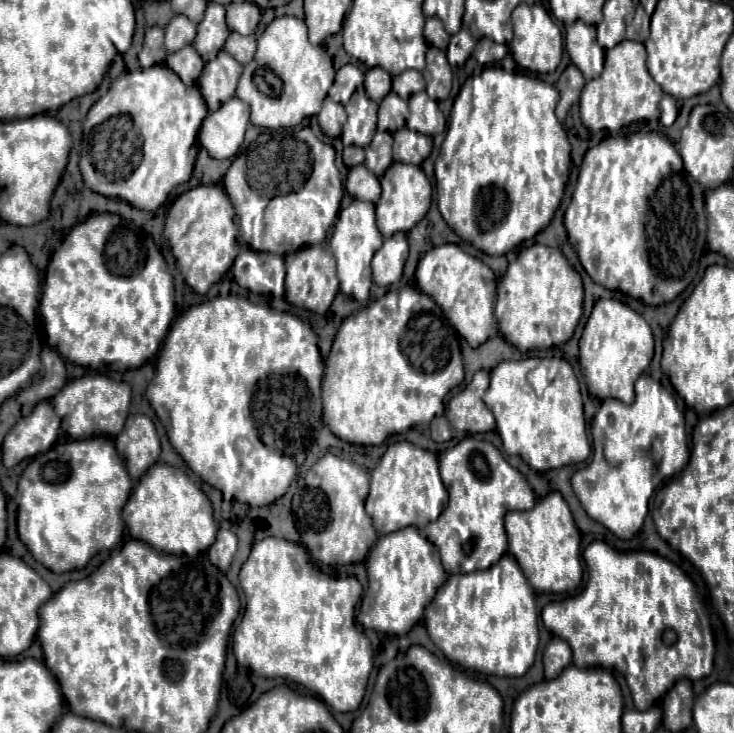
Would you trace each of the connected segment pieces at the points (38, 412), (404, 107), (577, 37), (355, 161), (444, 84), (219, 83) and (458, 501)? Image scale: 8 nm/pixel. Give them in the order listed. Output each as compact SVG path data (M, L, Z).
M40 401L28 417L22 417L2 443L4 465L14 467L26 457L46 453L58 437L60 419L48 401Z
M394 91L386 95L386 99L380 101L380 111L378 111L378 131L388 131L394 133L406 125L410 111L408 111L408 102L404 99L398 99Z
M578 21L566 29L565 50L586 81L599 76L604 68L605 51L596 40L596 27Z
M354 147L354 151L344 151L344 165L346 167L354 167L364 163L364 151L358 151L358 147Z
M430 47L426 54L426 67L422 72L427 84L426 92L432 99L445 100L452 88L453 71L446 53Z
M220 51L214 61L206 63L198 87L210 111L216 111L222 103L234 97L238 79L242 75L242 65L232 59L226 51Z
M466 437L452 449L440 453L438 459L450 501L440 519L426 529L426 535L438 547L448 575L486 569L506 553L508 541L502 525L506 511L534 507L536 495L524 475L510 467L502 453L488 441Z

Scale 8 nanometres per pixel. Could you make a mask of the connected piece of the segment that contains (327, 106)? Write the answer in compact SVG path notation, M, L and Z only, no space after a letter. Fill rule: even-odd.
M326 97L324 103L322 103L322 109L318 113L318 123L320 123L322 131L328 137L332 137L332 139L340 137L342 127L346 123L346 111L344 111L344 107L340 103L334 103L330 97Z

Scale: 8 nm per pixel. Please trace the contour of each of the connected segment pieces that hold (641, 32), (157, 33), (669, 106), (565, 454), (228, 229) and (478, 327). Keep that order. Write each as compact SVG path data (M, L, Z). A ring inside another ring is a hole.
M638 7L638 11L636 11L634 19L626 25L626 39L642 43L645 42L650 34L651 16L652 13L648 15L648 13L644 11L644 7Z
M154 26L146 31L142 51L138 55L138 61L142 67L152 67L152 65L164 63L166 49L162 45L162 39L164 39L164 30L161 27Z
M664 95L664 99L660 101L660 111L662 111L660 123L670 127L676 121L676 117L678 117L678 107L676 107L676 101L674 101L672 95Z
M556 357L500 361L490 371L490 387L482 399L494 413L504 451L508 455L520 455L532 469L550 471L580 463L590 455L580 385L568 361ZM526 375L530 383L526 381Z
M198 185L182 193L166 215L164 237L170 241L184 281L196 291L206 293L232 267L238 255L238 223L234 207L220 185Z
M446 243L428 251L418 261L416 283L426 295L430 295L438 303L438 307L442 307L448 321L470 343L470 347L478 347L486 339L498 334L497 322L494 319L497 278L488 265L464 253L458 245Z

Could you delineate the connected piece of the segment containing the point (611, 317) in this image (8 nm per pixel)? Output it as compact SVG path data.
M598 299L594 303L594 309L586 321L586 327L582 331L580 339L580 367L588 385L588 393L598 399L620 399L624 403L634 401L634 381L642 375L642 371L648 367L650 359L654 355L654 337L650 325L644 321L644 317L630 309L626 303L620 303L616 299Z

